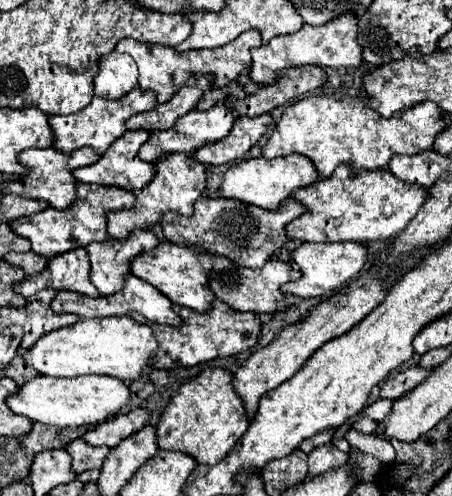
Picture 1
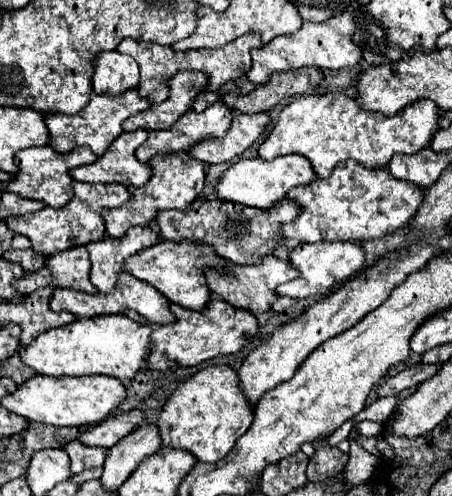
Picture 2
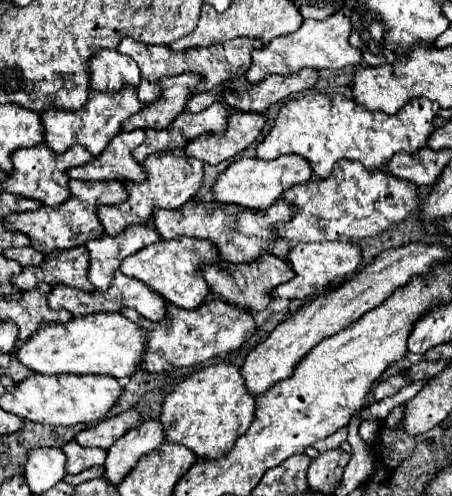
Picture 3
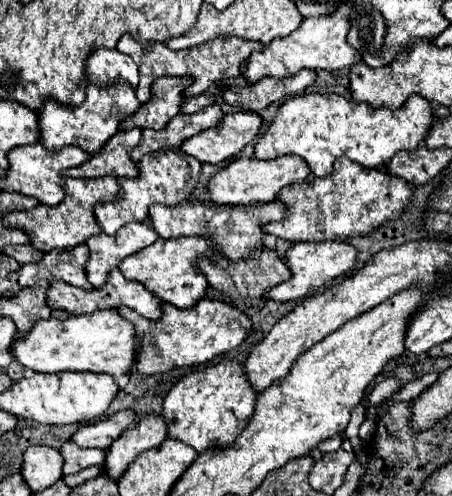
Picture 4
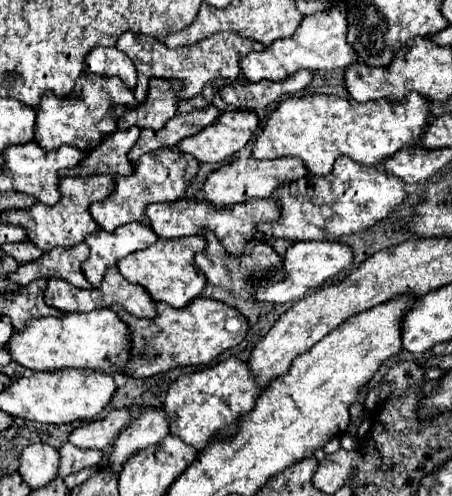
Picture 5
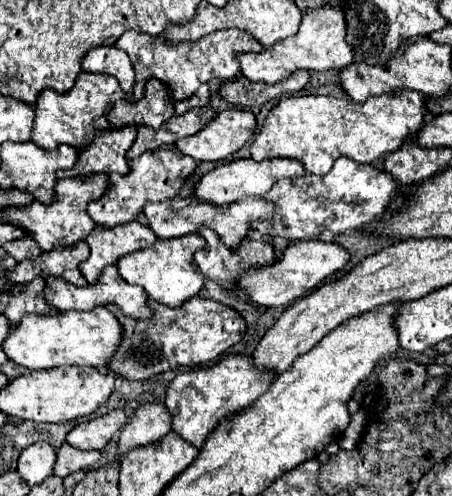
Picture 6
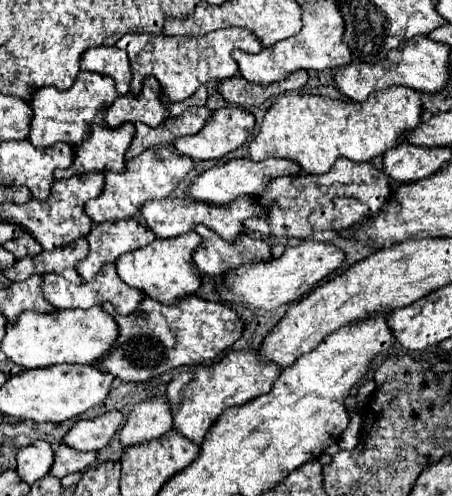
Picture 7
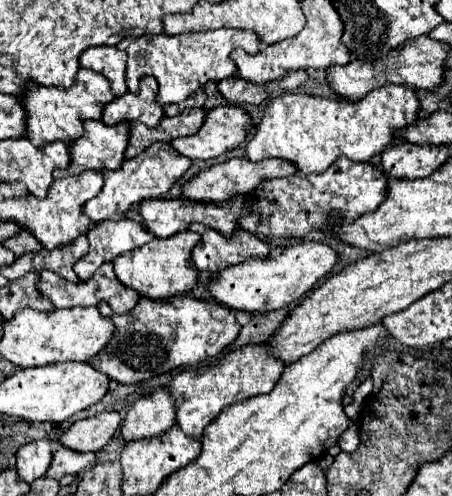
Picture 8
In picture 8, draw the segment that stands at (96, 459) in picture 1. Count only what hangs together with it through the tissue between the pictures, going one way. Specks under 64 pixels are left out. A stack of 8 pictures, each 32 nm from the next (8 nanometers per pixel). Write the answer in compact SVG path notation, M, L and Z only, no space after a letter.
M56 444L54 446L54 460L52 460L52 464L50 464L46 474L56 478L56 480L60 480L66 474L80 474L80 472L84 472L94 462L96 462L96 454L92 454L92 452L88 452L88 454L84 452L82 454L82 452L70 450L70 448L62 446L62 444Z

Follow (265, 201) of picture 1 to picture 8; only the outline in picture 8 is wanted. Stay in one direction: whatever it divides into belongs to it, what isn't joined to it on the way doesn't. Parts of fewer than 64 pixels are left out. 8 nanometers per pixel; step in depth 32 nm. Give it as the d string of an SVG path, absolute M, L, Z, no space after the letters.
M230 158L228 162L222 164L214 164L212 168L202 170L198 176L194 176L186 186L184 186L184 196L196 202L214 202L214 204L222 204L238 194L248 194L258 190L258 186L266 180L272 178L282 178L282 176L294 176L298 172L298 168L282 158L266 158L262 162L252 162L248 158Z

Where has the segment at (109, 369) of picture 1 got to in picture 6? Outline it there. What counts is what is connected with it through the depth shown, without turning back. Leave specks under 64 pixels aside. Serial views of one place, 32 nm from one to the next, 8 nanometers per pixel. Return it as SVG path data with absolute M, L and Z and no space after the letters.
M98 306L90 312L80 312L80 310L72 310L72 312L62 312L58 316L36 316L36 314L28 314L28 318L22 320L22 324L18 328L12 328L8 340L4 340L2 350L8 354L10 360L14 360L16 364L28 368L28 370L50 370L56 366L92 366L98 370L108 370L108 364L114 360L120 342L124 336L124 328L122 324L116 320L116 316Z

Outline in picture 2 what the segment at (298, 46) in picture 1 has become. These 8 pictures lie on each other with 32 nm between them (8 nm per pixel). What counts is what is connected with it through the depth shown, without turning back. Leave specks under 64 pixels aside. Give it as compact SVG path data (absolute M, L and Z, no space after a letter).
M349 9L340 16L334 16L332 20L326 20L324 24L304 22L298 32L288 36L278 36L270 44L252 50L252 68L248 72L248 78L254 84L266 84L274 72L302 68L302 66L316 66L316 68L358 66L362 60L362 52L352 40L354 32L356 32L356 22Z

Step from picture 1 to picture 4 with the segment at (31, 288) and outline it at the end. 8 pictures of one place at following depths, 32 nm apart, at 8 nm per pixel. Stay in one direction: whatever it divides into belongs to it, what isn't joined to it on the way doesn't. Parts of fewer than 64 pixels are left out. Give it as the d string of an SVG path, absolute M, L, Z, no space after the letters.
M28 264L22 266L20 272L16 272L16 276L12 276L14 282L18 282L20 288L30 288L36 284L36 264Z

